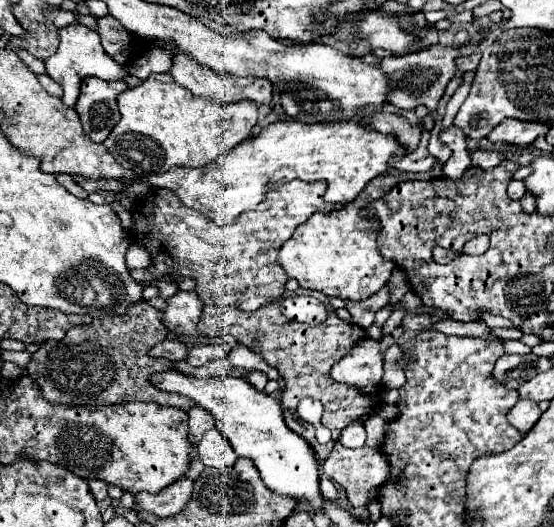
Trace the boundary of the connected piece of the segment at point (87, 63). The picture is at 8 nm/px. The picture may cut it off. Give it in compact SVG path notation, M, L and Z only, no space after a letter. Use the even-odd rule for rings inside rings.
M73 23L65 29L59 31L59 49L55 55L47 57L45 59L45 65L47 65L47 75L51 75L61 87L63 87L63 103L67 107L73 107L77 103L77 97L79 97L79 91L81 91L81 81L89 75L95 75L99 79L123 79L127 75L125 67L121 67L119 63L115 63L111 57L107 57L105 49L101 47L101 41L99 41L99 35L97 31L81 25L81 23Z

